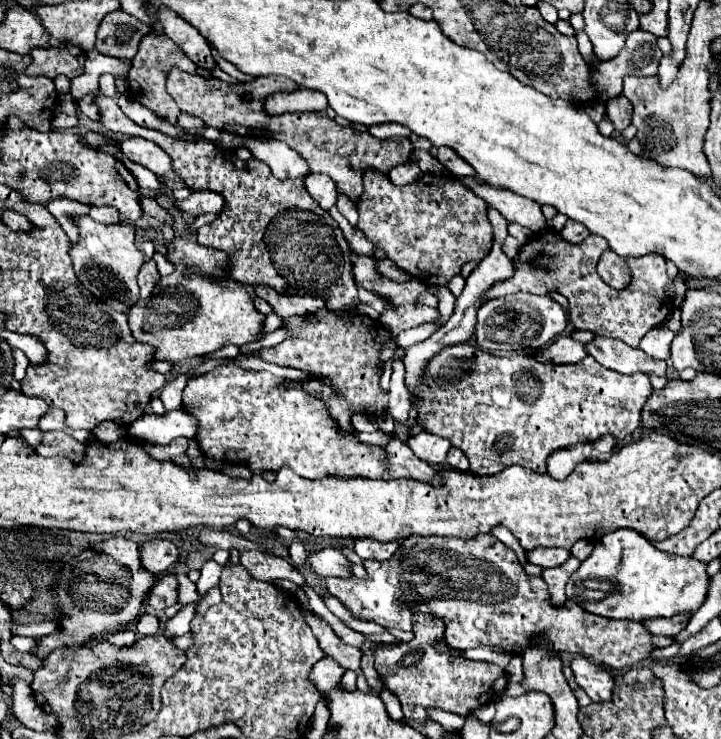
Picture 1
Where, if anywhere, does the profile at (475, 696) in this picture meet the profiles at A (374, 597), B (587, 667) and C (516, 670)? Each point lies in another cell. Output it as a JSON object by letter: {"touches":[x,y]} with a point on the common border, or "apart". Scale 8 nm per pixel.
{"A":{"touches":[434,616]},"B":"apart","C":{"touches":[506,676]}}

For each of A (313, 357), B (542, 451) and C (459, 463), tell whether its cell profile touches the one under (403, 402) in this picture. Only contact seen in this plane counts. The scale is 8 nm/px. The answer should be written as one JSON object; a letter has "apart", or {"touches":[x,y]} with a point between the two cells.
{"A":{"touches":[387,401]},"B":{"touches":[411,397]},"C":"apart"}

